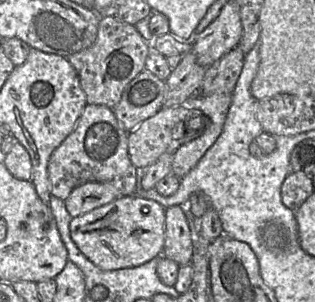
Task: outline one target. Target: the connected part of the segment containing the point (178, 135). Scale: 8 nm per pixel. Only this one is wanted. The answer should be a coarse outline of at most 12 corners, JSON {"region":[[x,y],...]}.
{"region":[[162,108],[128,133],[128,154],[146,169],[201,136],[207,117]]}

